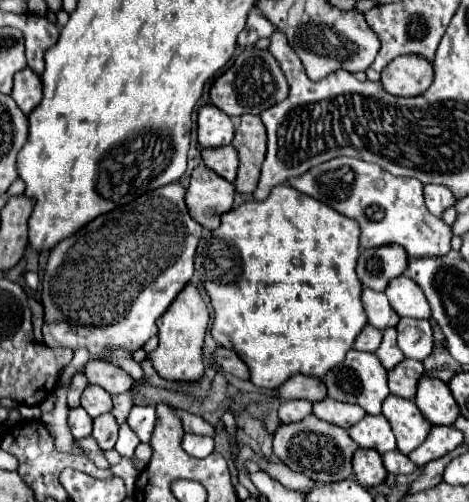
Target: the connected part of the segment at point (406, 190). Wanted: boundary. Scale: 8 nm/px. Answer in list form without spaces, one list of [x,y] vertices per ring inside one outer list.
[[[337,157],[309,169],[301,177],[293,177],[289,185],[333,207],[341,215],[359,221],[363,247],[395,243],[405,247],[411,259],[439,257],[451,251],[451,227],[427,211],[423,201],[423,185],[417,179],[393,177],[375,163],[353,157]]]

